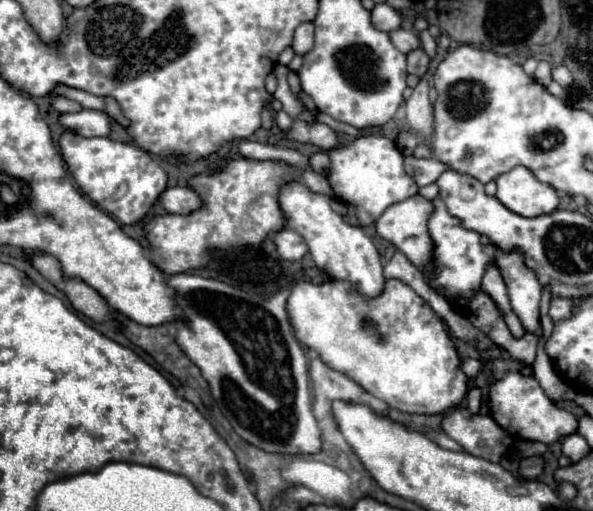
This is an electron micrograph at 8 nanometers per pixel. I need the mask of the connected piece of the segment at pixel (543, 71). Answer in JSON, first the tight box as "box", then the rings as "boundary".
{"box":[535,62,553,86],"boundary":[[[539,62],[537,72],[535,72],[535,78],[537,78],[537,82],[541,82],[543,86],[549,86],[549,82],[551,82],[553,78],[551,78],[551,68],[549,68],[547,62]]]}

